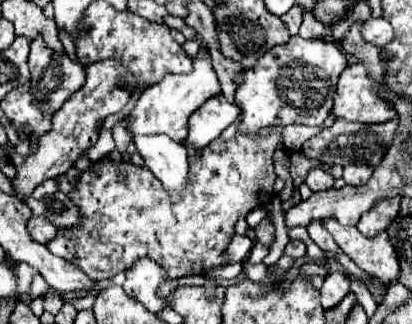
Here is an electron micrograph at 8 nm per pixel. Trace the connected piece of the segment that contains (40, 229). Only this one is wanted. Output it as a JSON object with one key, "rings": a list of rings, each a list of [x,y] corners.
{"rings":[[[33,216],[33,218],[29,220],[27,228],[29,228],[31,238],[33,238],[35,242],[39,242],[39,244],[47,244],[47,242],[53,240],[55,234],[57,234],[57,228],[51,226],[51,222],[47,222],[47,218],[43,218],[43,216]]]}

